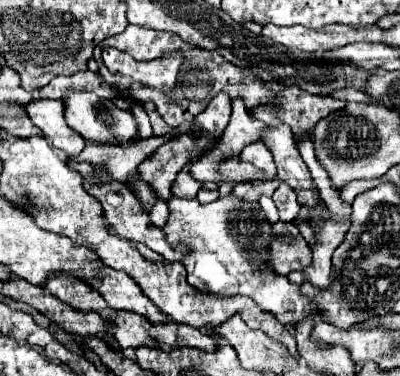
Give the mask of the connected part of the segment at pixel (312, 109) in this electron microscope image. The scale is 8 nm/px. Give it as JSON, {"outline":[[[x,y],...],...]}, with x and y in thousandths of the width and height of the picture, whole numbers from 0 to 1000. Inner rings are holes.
{"outline":[[[703,231],[693,253],[703,253],[703,263],[693,263],[693,285],[643,285],[643,295],[628,306],[663,322],[673,338],[703,327],[723,332],[738,380],[748,380],[753,364],[778,364],[793,322],[868,279],[863,269],[773,253],[748,231]]]}

